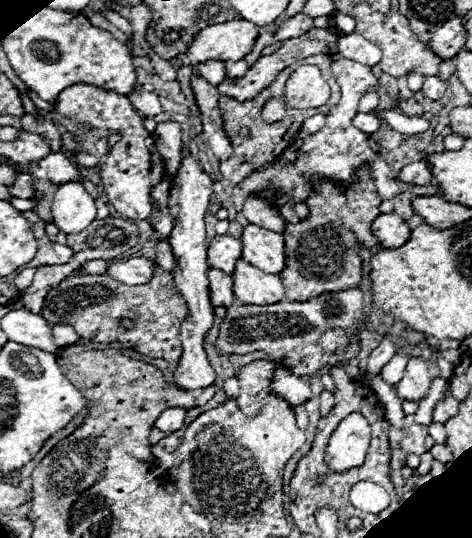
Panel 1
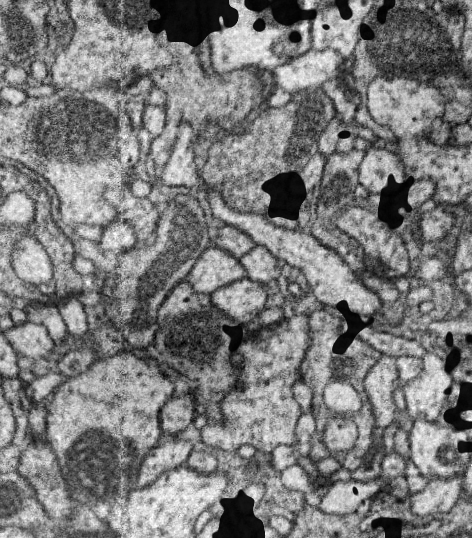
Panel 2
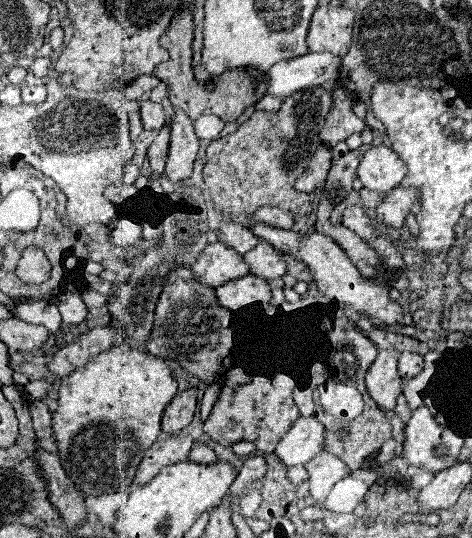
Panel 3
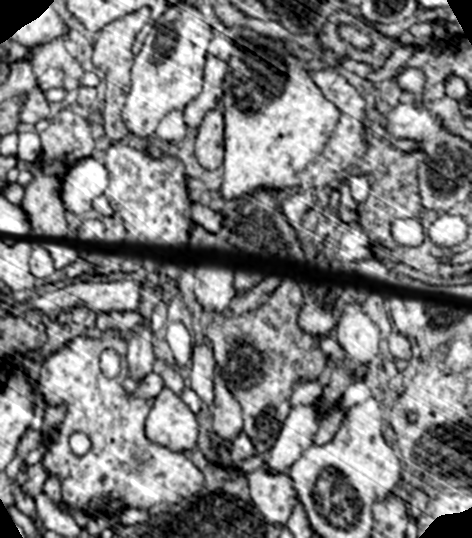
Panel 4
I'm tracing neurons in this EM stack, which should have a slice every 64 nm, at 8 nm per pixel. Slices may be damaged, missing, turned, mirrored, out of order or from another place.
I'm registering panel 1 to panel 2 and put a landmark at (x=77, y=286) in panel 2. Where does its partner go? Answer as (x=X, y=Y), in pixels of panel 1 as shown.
(x=345, y=386)

